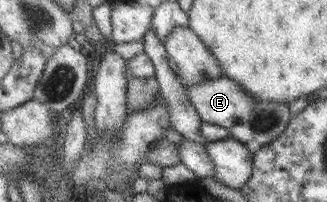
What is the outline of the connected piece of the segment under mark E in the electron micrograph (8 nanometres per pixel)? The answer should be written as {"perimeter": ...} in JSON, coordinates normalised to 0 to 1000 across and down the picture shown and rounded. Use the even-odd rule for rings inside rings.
{"perimeter":[[[691,376],[624,411],[593,411],[578,421],[569,450],[584,520],[621,604],[682,629],[697,649],[697,678],[740,713],[777,698],[801,723],[838,698],[869,653],[893,579],[875,505],[786,495]]]}

